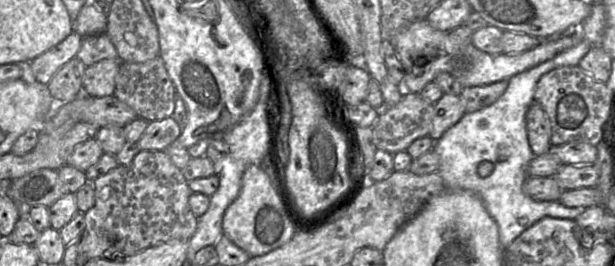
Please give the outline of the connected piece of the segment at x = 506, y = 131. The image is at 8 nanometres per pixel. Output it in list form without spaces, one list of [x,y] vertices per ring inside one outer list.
[[[583,40],[529,70],[512,76],[504,94],[492,105],[466,113],[449,128],[432,148],[439,155],[437,173],[447,190],[469,190],[483,202],[486,210],[498,225],[499,242],[507,248],[521,233],[544,217],[575,220],[586,208],[566,207],[559,201],[537,201],[522,190],[527,176],[527,166],[534,154],[530,148],[526,114],[534,102],[539,79],[549,71],[563,66],[577,66],[592,48]]]

